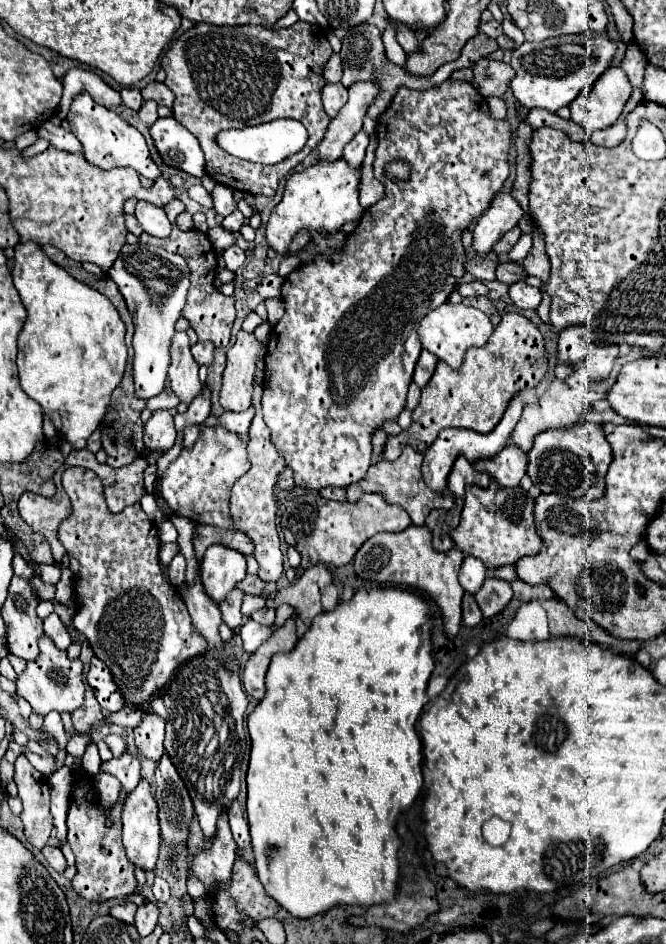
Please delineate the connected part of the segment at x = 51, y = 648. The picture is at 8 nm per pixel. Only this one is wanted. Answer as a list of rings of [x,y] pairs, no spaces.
[[[48,636],[40,638],[40,656],[30,660],[26,670],[16,680],[16,696],[30,702],[32,710],[40,716],[56,710],[60,714],[72,714],[84,702],[84,682],[82,682],[82,662],[70,660],[64,650],[58,650]]]

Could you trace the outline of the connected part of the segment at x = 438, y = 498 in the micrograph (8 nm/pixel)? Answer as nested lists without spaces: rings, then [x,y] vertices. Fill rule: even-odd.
[[[406,446],[404,452],[394,460],[394,462],[386,462],[386,460],[380,460],[376,464],[372,464],[366,472],[366,476],[356,482],[356,484],[350,484],[346,488],[348,492],[348,502],[358,502],[360,496],[364,496],[366,492],[380,492],[386,496],[388,502],[392,504],[400,504],[412,518],[412,522],[416,526],[424,524],[426,516],[430,510],[434,508],[450,508],[454,504],[454,496],[452,494],[446,494],[446,492],[436,492],[436,490],[430,490],[426,484],[424,484],[424,478],[422,478],[422,472],[420,472],[420,466],[422,466],[422,454],[416,452],[412,446]]]

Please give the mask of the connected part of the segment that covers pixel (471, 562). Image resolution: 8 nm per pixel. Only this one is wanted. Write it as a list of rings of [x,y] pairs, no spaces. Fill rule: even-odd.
[[[466,556],[464,562],[462,562],[462,568],[460,568],[458,578],[460,578],[460,586],[466,592],[476,594],[480,590],[482,582],[484,582],[484,578],[486,578],[486,568],[484,568],[484,564],[478,558]]]

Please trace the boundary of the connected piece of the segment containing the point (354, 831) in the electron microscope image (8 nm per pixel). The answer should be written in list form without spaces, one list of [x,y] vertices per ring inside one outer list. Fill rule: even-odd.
[[[372,588],[358,590],[350,602],[340,602],[336,610],[322,612],[312,620],[310,630],[298,640],[290,654],[276,654],[266,674],[266,696],[248,716],[248,732],[252,740],[250,764],[248,764],[248,822],[252,848],[256,858],[256,872],[268,896],[272,896],[282,908],[286,908],[296,918],[312,918],[330,910],[338,904],[344,906],[376,906],[388,904],[396,898],[396,886],[400,880],[400,862],[398,848],[402,844],[396,832],[398,814],[408,810],[422,786],[422,742],[414,730],[418,716],[422,714],[424,704],[428,704],[426,684],[434,670],[432,644],[430,644],[430,614],[426,602],[412,590],[404,588]]]

